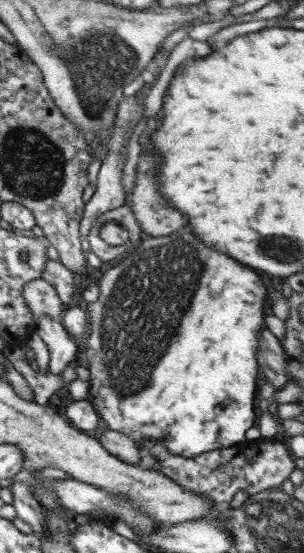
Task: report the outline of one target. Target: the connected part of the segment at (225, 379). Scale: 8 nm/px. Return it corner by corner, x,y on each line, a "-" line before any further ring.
183,232
183,234
171,233
162,237
145,236
145,242
133,249
131,254
119,262
119,266
111,268
103,280
100,281
101,294
94,303
87,305
90,316
90,340
87,344
87,358
90,360
88,400
98,410
98,414
111,430
127,433
129,437
137,441
139,448
145,446
147,439
163,439
165,447
173,455
185,458
198,457
206,452
233,447
245,441
247,432
257,426
257,412
255,412
255,400
257,400
257,380
264,381
261,376
261,367
258,359
260,350
261,330
265,327
265,313
270,310
271,303
267,296
267,286
263,284
263,277
259,271
245,263
239,262
235,257
227,256
223,251
209,248
197,234

